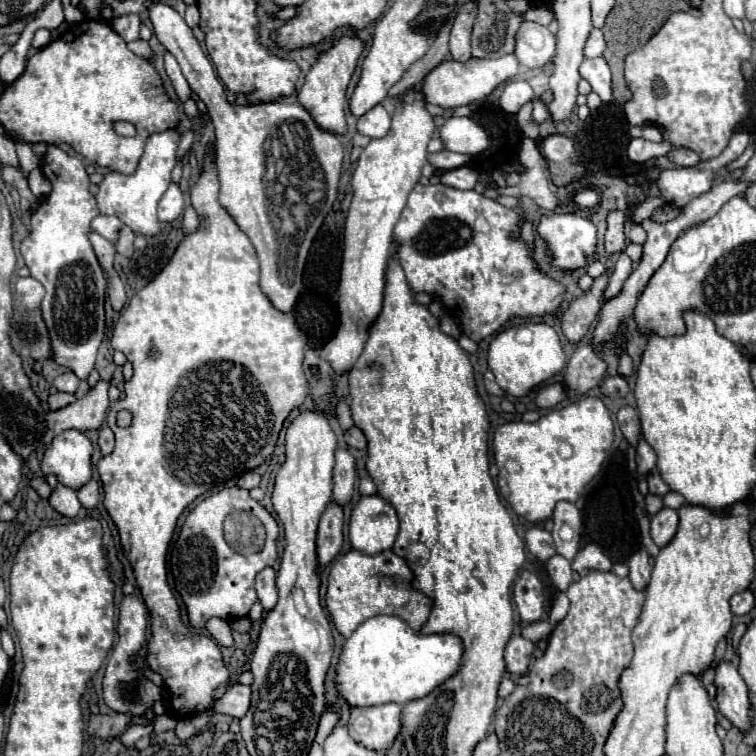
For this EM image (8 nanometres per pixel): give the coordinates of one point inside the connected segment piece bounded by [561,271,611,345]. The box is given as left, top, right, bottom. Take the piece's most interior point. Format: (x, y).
(576, 321)

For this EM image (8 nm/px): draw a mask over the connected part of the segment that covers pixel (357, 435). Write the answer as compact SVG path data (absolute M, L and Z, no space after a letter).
M353 427L353 429L349 429L349 431L345 433L345 441L347 441L347 445L353 447L353 449L367 449L367 439L365 439L363 431L357 429L357 427Z

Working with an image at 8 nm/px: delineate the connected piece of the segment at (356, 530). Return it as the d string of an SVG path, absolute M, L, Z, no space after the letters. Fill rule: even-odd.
M367 495L357 501L349 519L349 541L353 549L367 555L391 549L399 531L399 519L389 501L381 495Z

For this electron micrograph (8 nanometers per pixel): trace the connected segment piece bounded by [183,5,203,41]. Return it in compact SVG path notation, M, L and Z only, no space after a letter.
M189 5L183 19L185 19L185 23L193 29L195 37L197 37L199 41L203 41L203 35L201 35L201 31L199 31L199 9L197 9L197 5Z

